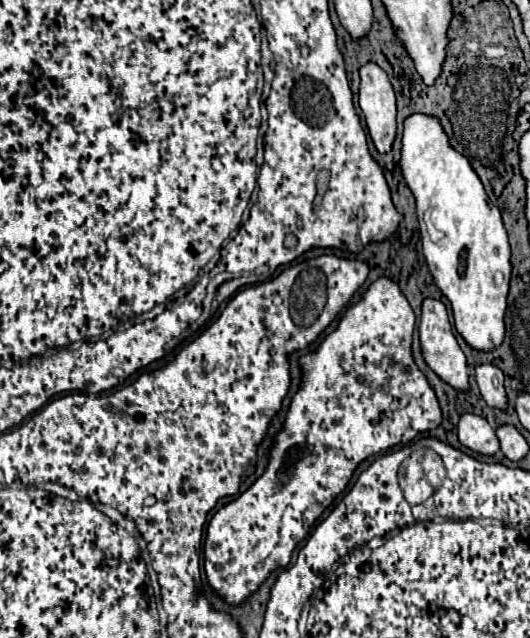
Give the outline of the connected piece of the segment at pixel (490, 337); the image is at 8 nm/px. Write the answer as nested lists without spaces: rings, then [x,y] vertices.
[[[413,114],[405,120],[403,130],[403,146],[401,146],[401,170],[407,186],[411,188],[415,200],[417,200],[417,216],[423,222],[423,212],[431,208],[431,222],[437,230],[441,230],[445,236],[437,242],[429,238],[429,234],[423,230],[423,254],[429,266],[429,272],[437,284],[437,288],[447,296],[451,302],[455,328],[463,336],[463,340],[481,352],[489,352],[499,348],[503,344],[505,336],[505,310],[507,310],[507,292],[509,292],[509,280],[511,280],[511,262],[509,262],[509,242],[507,232],[501,222],[499,208],[489,200],[489,196],[483,190],[483,184],[475,170],[471,168],[469,160],[451,148],[441,124],[437,118],[425,116],[425,114]]]

